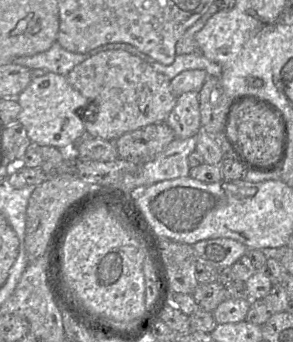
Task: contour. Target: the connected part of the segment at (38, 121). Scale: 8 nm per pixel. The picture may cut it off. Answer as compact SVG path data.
M48 72L35 77L16 99L21 107L17 121L25 127L32 144L70 151L86 136L85 124L91 122L84 113L88 99L69 84L66 76Z

